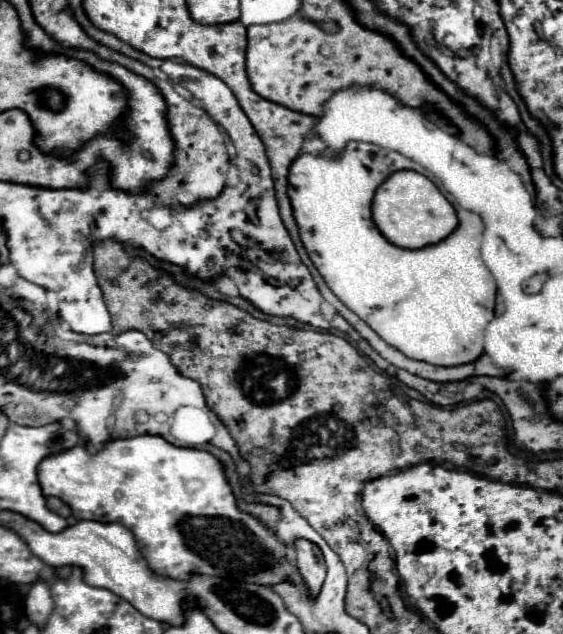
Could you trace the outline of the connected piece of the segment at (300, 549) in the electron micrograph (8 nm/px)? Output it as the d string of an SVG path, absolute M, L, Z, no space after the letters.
M297 540L295 542L295 554L297 554L297 568L299 574L309 588L309 594L315 598L321 592L321 586L325 582L325 566L317 562L313 554L313 546L309 540Z

